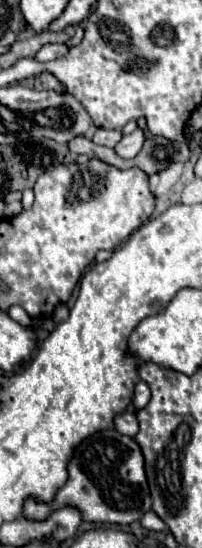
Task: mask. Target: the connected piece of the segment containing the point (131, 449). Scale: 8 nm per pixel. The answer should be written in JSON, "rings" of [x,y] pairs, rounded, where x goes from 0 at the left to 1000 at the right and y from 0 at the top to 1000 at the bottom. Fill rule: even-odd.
{"rings":[[[495,786],[416,801],[386,819],[366,823],[347,845],[337,845],[337,878],[327,885],[277,900],[277,911],[257,918],[178,918],[178,914],[129,914],[119,922],[119,943],[129,947],[218,947],[248,932],[317,925],[317,922],[366,922],[406,932],[406,947],[446,954],[574,954],[574,958],[634,958],[683,951],[723,932],[752,929],[752,907],[733,900],[733,874],[713,863],[713,830],[693,827],[693,812],[653,797],[624,797],[604,790],[554,786]]]}

